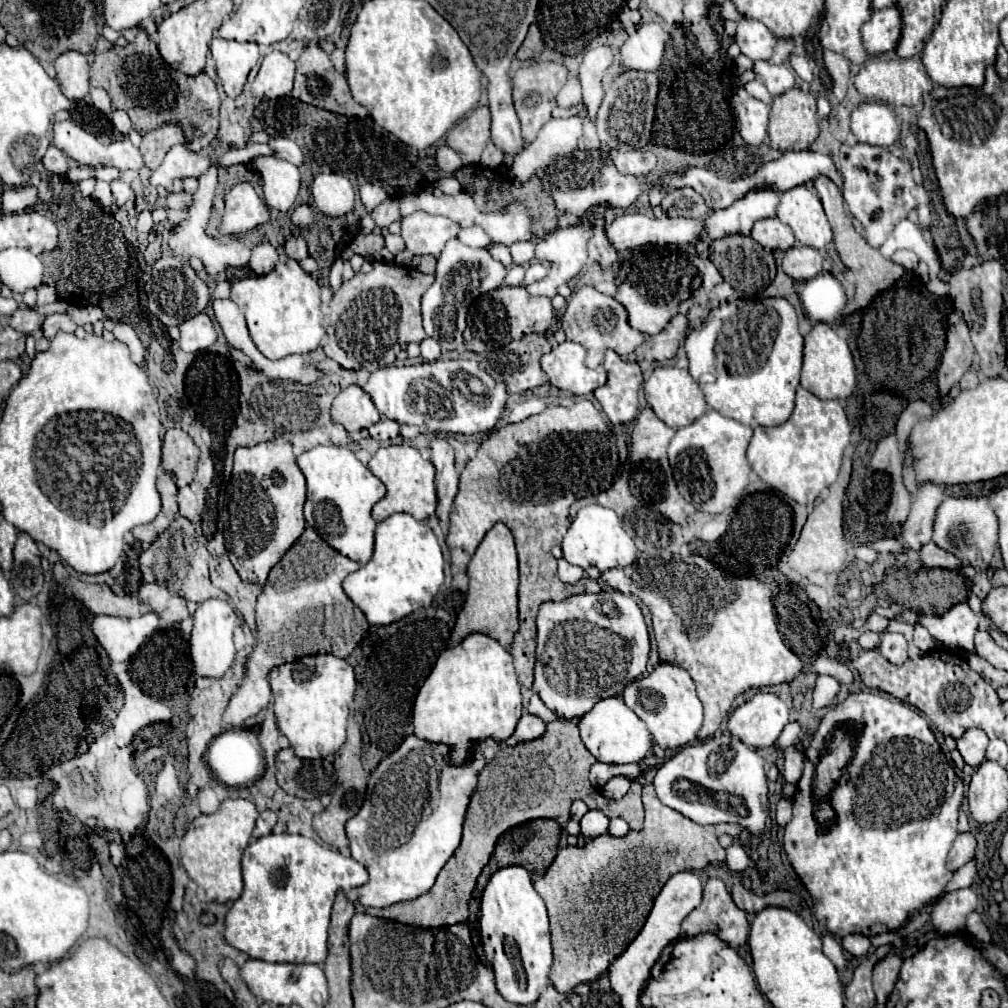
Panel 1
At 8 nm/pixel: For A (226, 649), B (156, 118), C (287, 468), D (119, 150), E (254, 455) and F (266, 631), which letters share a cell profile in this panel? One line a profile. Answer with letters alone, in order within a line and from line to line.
A
B
C E
D
F

